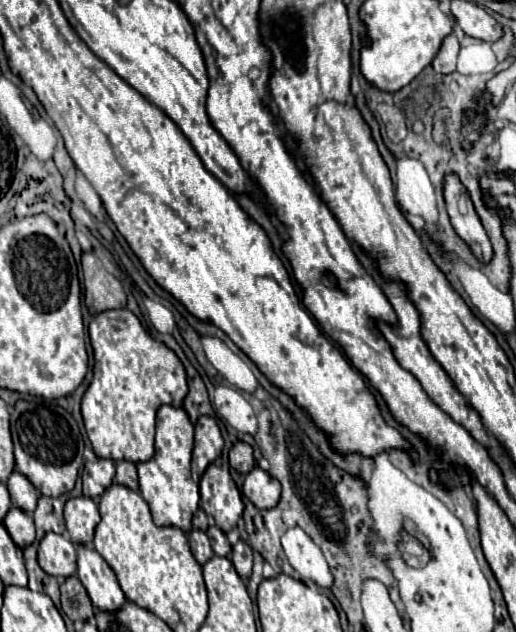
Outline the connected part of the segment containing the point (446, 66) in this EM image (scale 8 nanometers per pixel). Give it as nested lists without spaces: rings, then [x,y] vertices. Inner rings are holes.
[[[450,33],[442,45],[440,45],[440,51],[436,53],[434,61],[432,61],[432,67],[436,73],[452,73],[456,69],[456,57],[458,57],[458,37],[456,33]]]

